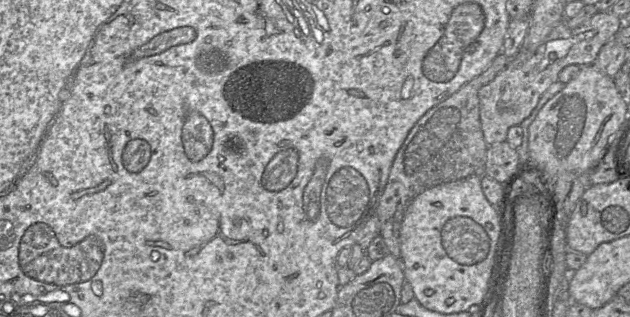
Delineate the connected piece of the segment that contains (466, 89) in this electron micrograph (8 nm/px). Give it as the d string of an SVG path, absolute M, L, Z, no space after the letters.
M500 52L483 73L429 109L415 123L399 148L373 213L380 222L380 236L389 254L395 258L401 257L399 235L405 211L416 196L436 185L470 176L485 176L488 145L481 128L478 92L505 69L508 63L509 59Z

